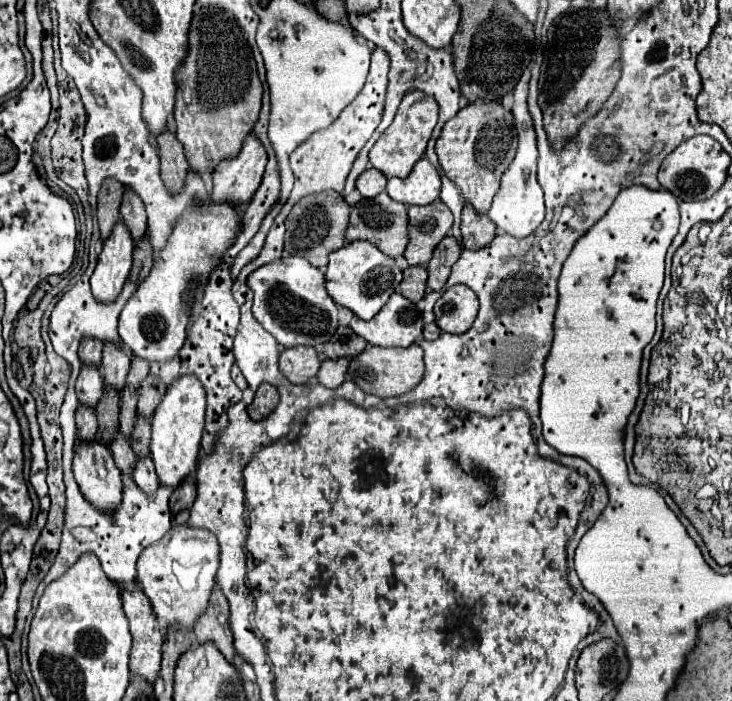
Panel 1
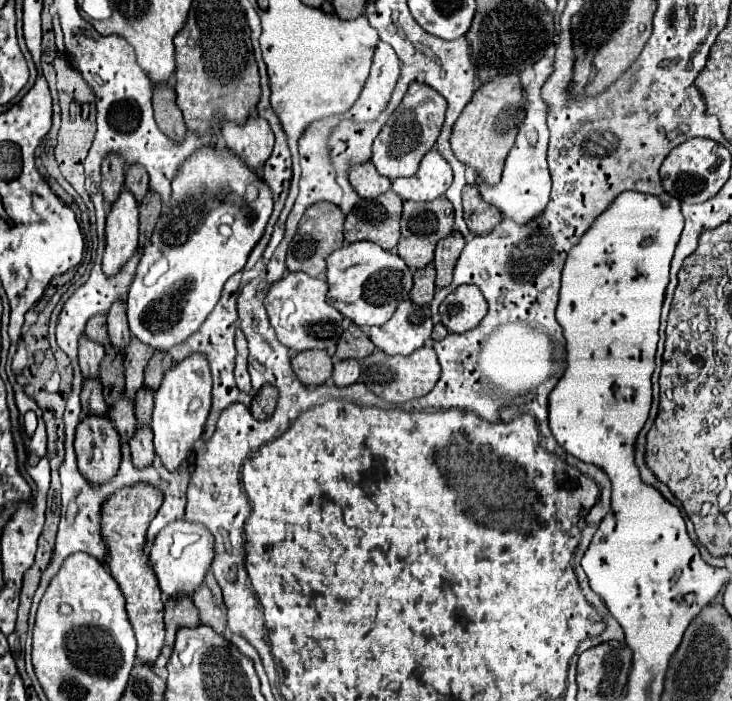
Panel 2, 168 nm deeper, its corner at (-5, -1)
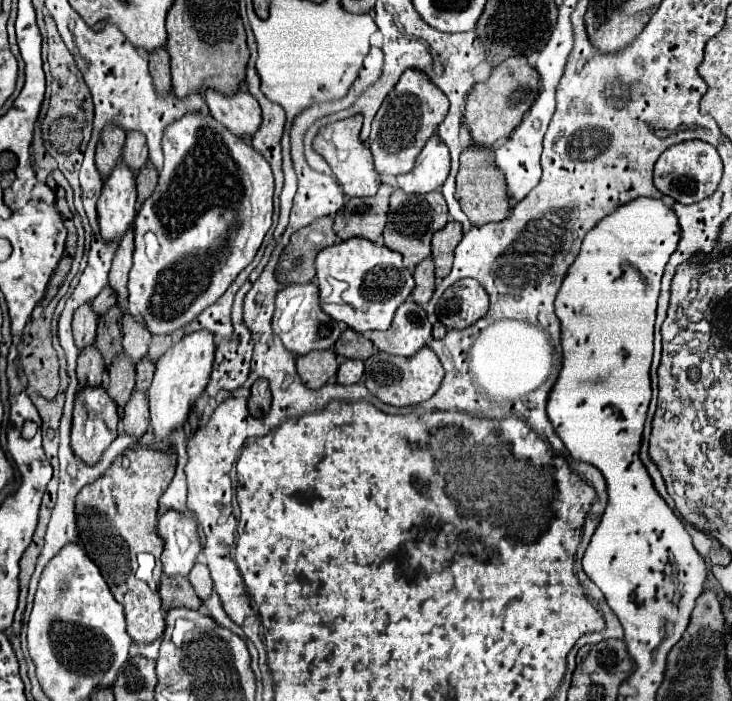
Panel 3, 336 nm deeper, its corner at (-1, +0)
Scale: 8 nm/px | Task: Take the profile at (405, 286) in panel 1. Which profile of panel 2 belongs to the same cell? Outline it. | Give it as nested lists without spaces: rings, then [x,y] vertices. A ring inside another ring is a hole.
[[[429,264],[413,274],[413,288],[409,292],[409,298],[419,306],[427,306],[433,300],[433,294],[435,294],[435,268],[433,264]]]

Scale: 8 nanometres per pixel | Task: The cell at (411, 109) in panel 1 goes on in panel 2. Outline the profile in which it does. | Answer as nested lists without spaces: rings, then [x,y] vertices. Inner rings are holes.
[[[413,82],[409,86],[403,102],[399,104],[399,108],[391,114],[391,118],[387,120],[387,124],[383,126],[383,130],[379,132],[379,136],[373,142],[371,162],[375,164],[379,174],[383,174],[391,180],[395,180],[399,176],[413,176],[419,168],[421,158],[435,146],[435,140],[437,140],[443,120],[445,120],[445,108],[447,108],[447,102],[439,92],[435,92],[427,84]]]

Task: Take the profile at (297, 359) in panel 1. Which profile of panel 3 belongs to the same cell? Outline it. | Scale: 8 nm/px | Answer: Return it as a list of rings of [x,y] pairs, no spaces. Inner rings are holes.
[[[333,351],[323,353],[307,353],[303,357],[297,357],[297,373],[301,381],[311,389],[321,389],[339,367],[339,359]]]

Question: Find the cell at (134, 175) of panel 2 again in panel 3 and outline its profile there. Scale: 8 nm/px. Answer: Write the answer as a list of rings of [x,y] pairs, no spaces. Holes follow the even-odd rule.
[[[129,131],[127,133],[127,141],[125,141],[125,147],[123,147],[123,161],[133,171],[137,171],[139,167],[145,165],[145,161],[147,161],[147,145],[145,145],[145,139],[143,139],[141,131]]]

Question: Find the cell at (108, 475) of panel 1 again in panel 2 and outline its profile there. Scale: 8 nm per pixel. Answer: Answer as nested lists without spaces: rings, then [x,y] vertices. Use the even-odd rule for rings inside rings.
[[[85,418],[75,436],[77,466],[85,480],[93,484],[109,482],[121,462],[119,436],[107,418]]]

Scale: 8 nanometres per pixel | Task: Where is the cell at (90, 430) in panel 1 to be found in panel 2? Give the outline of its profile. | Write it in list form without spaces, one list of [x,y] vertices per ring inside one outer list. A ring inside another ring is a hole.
[[[85,380],[83,392],[81,392],[81,408],[87,416],[103,416],[107,414],[107,404],[101,394],[101,382],[99,380]]]

